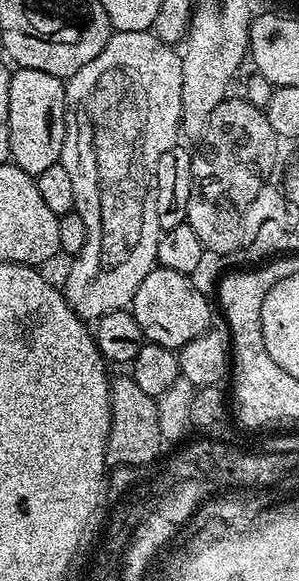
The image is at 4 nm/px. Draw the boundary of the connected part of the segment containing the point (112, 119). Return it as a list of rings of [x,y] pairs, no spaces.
[[[125,31],[124,33],[112,32],[109,43],[105,43],[105,47],[101,51],[101,55],[97,55],[97,59],[93,59],[93,63],[85,63],[85,67],[81,67],[81,71],[74,73],[66,82],[67,86],[67,130],[65,131],[65,143],[63,144],[63,156],[61,164],[65,167],[65,171],[69,171],[69,180],[73,183],[73,195],[75,196],[74,212],[81,215],[81,219],[85,219],[85,247],[81,247],[81,251],[74,254],[72,263],[72,271],[69,274],[68,283],[65,286],[65,296],[71,309],[79,317],[88,323],[98,322],[99,318],[104,317],[107,313],[112,313],[118,309],[127,309],[131,304],[133,295],[137,291],[137,287],[141,287],[141,279],[145,279],[145,275],[149,275],[149,271],[156,268],[157,262],[157,243],[155,237],[151,237],[151,233],[147,233],[147,237],[143,237],[143,229],[139,229],[139,225],[143,225],[143,207],[148,201],[157,203],[157,168],[155,161],[161,163],[161,155],[165,155],[165,151],[169,151],[177,144],[181,137],[181,122],[183,119],[183,108],[181,107],[181,83],[183,82],[183,58],[172,46],[166,45],[151,31],[142,33],[141,31]]]

